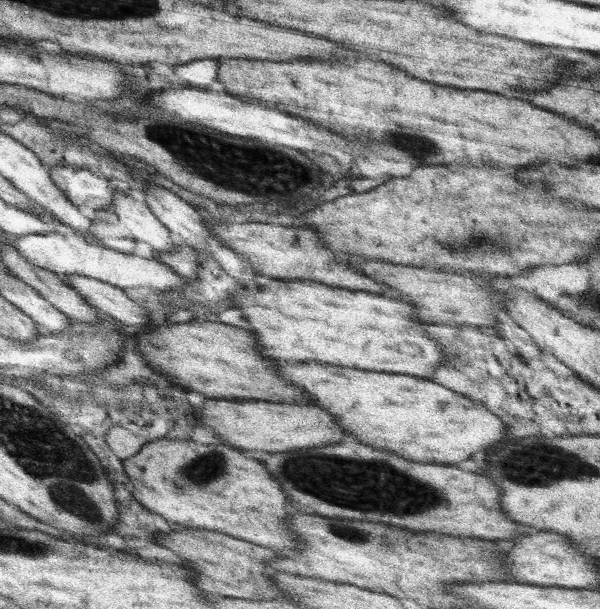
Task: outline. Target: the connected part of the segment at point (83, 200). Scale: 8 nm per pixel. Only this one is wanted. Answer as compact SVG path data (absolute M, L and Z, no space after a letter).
M60 164L50 168L49 173L52 183L66 194L80 213L95 222L95 212L104 206L112 205L116 190L123 187L115 180L100 178L92 171L78 167Z

